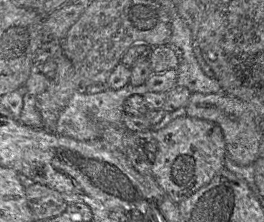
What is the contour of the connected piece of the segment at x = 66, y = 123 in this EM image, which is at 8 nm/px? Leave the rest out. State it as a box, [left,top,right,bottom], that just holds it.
[53,84,148,141]

